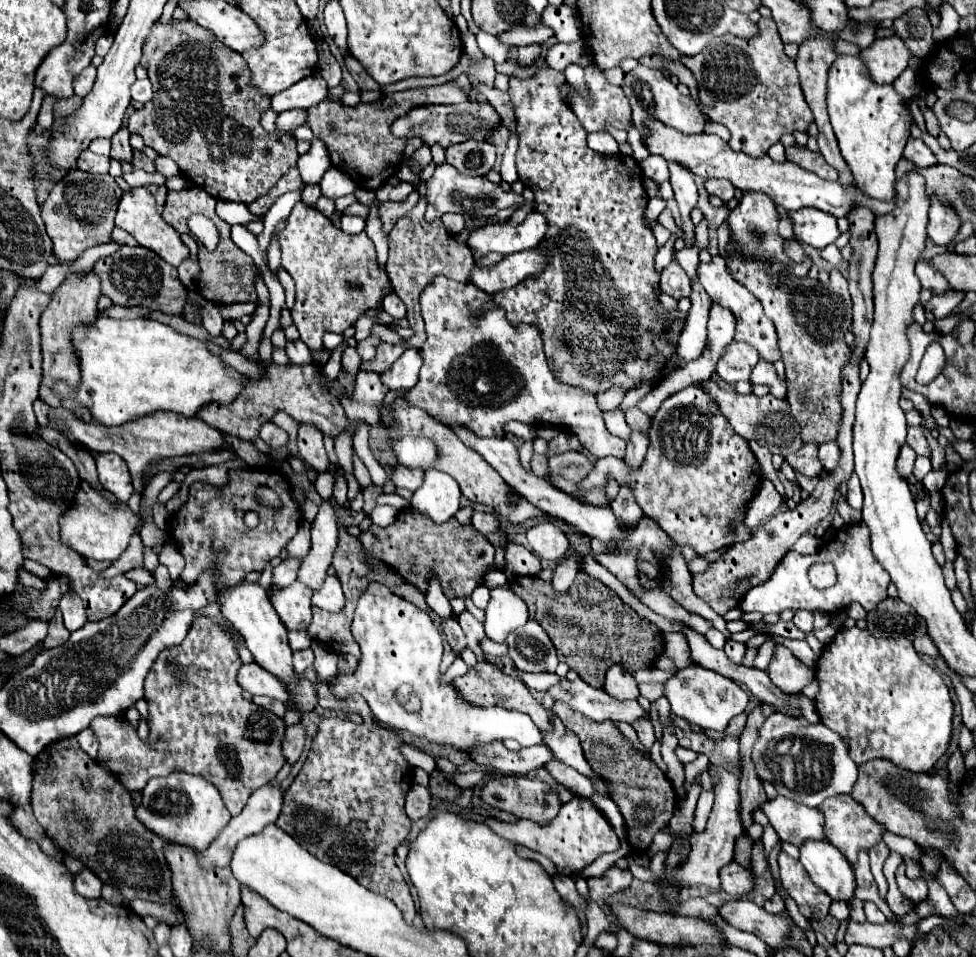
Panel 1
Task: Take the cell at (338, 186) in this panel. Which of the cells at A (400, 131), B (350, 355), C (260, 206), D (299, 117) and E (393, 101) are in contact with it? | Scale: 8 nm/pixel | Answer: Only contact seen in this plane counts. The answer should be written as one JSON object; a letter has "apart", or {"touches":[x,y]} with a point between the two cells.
{"A":"apart","B":"apart","C":"apart","D":"apart","E":{"touches":[346,173]}}

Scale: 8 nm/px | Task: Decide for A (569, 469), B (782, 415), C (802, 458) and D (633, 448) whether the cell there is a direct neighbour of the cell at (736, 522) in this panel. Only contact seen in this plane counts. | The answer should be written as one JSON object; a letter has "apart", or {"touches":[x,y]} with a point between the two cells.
{"A":{"touches":[589,473]},"B":{"touches":[721,413]},"C":"apart","D":{"touches":[642,460]}}

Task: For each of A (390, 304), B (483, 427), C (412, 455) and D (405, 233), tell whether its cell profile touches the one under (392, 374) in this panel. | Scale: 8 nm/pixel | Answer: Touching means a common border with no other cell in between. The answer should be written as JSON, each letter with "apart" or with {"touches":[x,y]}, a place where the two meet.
{"A":"apart","B":{"touches":[420,369]},"C":"apart","D":{"touches":[398,357]}}

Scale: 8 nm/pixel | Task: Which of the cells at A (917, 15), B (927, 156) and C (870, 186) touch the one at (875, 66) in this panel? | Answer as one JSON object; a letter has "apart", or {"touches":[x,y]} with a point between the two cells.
{"A":{"touches":[905,44]},"B":"apart","C":{"touches":[868,75]}}

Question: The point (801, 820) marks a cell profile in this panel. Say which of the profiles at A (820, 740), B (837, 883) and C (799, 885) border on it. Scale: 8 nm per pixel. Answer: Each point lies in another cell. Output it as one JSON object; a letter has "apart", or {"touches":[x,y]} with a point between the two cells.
{"A":{"touches":[797,801]},"B":{"touches":[813,840]},"C":{"touches":[779,867]}}

